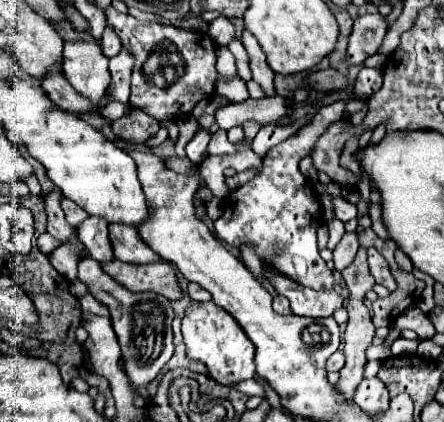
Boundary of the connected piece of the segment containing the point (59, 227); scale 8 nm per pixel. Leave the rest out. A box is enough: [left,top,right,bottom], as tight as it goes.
[44,188,74,242]

